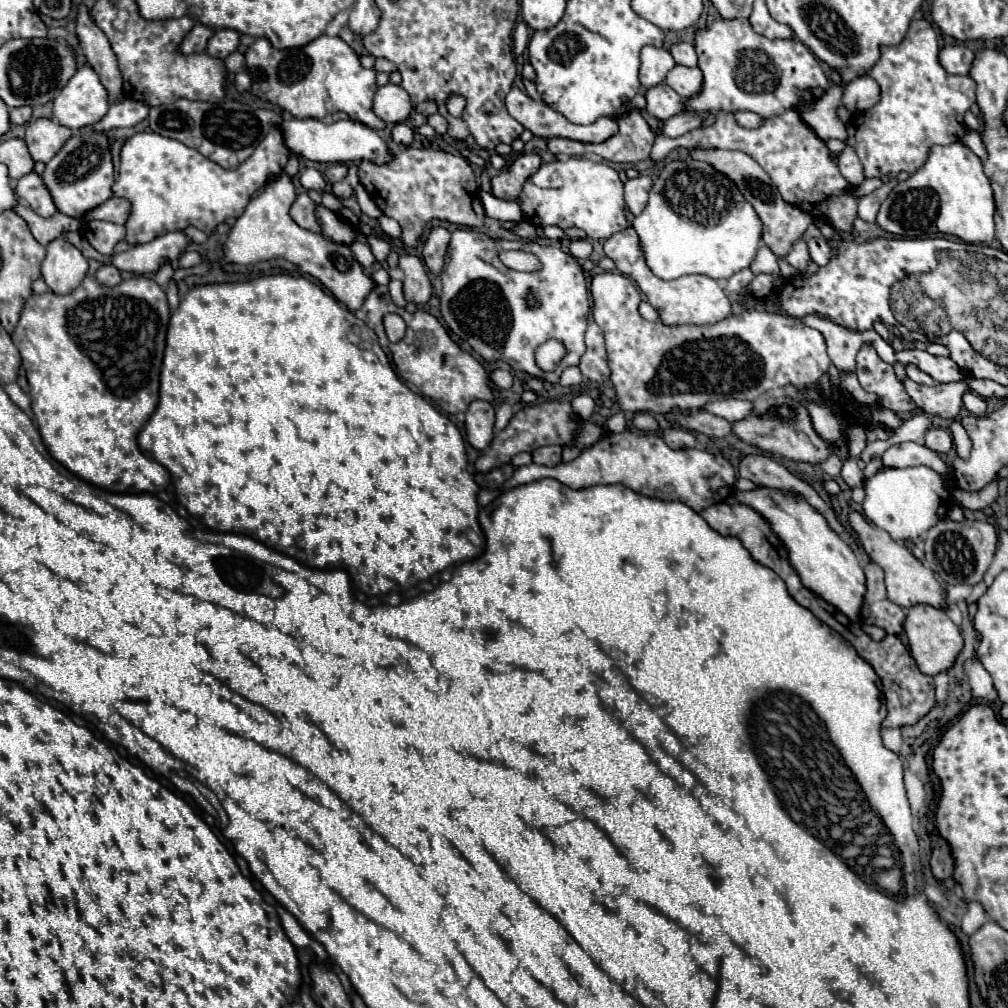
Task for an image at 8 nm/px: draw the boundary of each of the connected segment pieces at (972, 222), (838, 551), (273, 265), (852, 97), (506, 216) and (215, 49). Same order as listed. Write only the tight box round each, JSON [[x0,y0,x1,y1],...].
[[878,143,994,243],[725,487,866,619],[222,175,374,311],[842,77,880,113],[480,191,524,221],[206,29,240,59]]

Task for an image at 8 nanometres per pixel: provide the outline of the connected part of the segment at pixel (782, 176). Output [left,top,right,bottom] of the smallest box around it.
[650,111,858,233]

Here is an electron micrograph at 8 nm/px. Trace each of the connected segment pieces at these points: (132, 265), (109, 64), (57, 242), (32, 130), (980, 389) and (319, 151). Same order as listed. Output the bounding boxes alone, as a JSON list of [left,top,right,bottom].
[[112,231,188,275],[76,5,124,103],[42,237,89,295],[26,119,72,163],[904,377,986,419],[280,119,388,163]]

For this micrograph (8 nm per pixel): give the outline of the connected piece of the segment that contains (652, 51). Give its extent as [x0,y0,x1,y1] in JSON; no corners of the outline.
[640,45,676,87]

